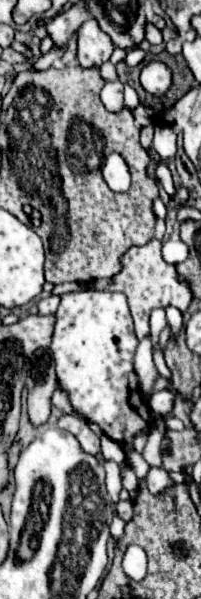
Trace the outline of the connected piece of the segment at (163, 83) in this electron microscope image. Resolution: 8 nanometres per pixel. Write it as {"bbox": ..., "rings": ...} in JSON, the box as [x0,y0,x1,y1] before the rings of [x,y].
{"bbox":[140,61,172,97],"rings":[[[150,61],[142,67],[140,73],[140,85],[146,93],[160,97],[160,93],[166,93],[172,85],[172,73],[162,61]]]}

